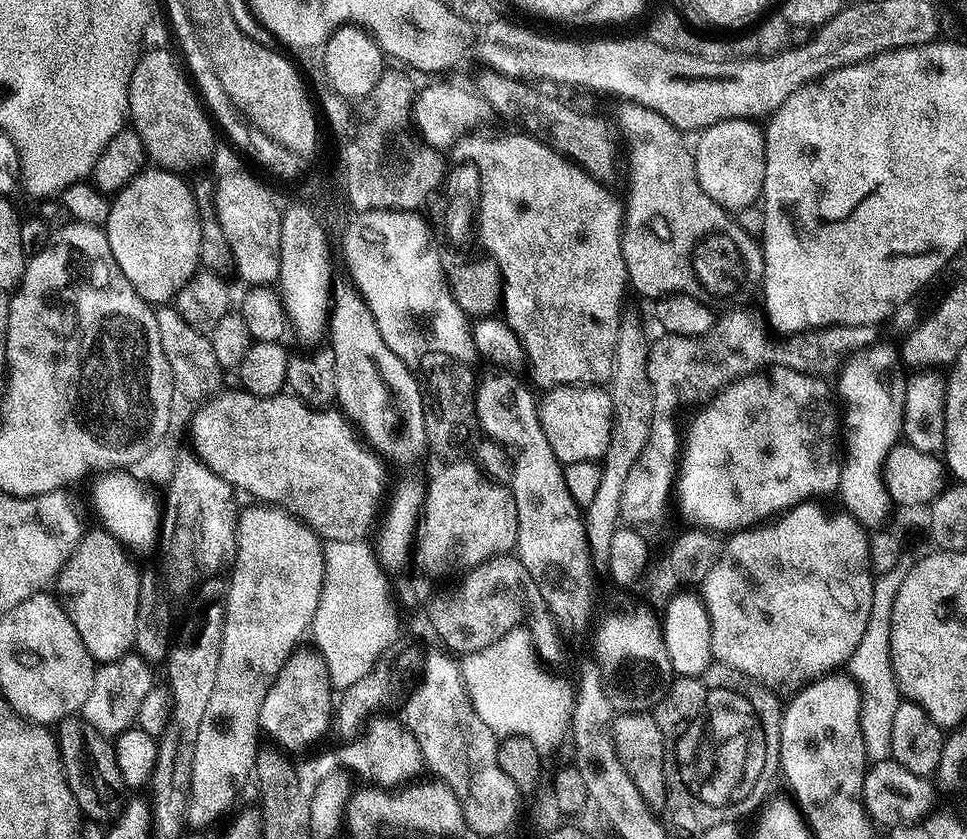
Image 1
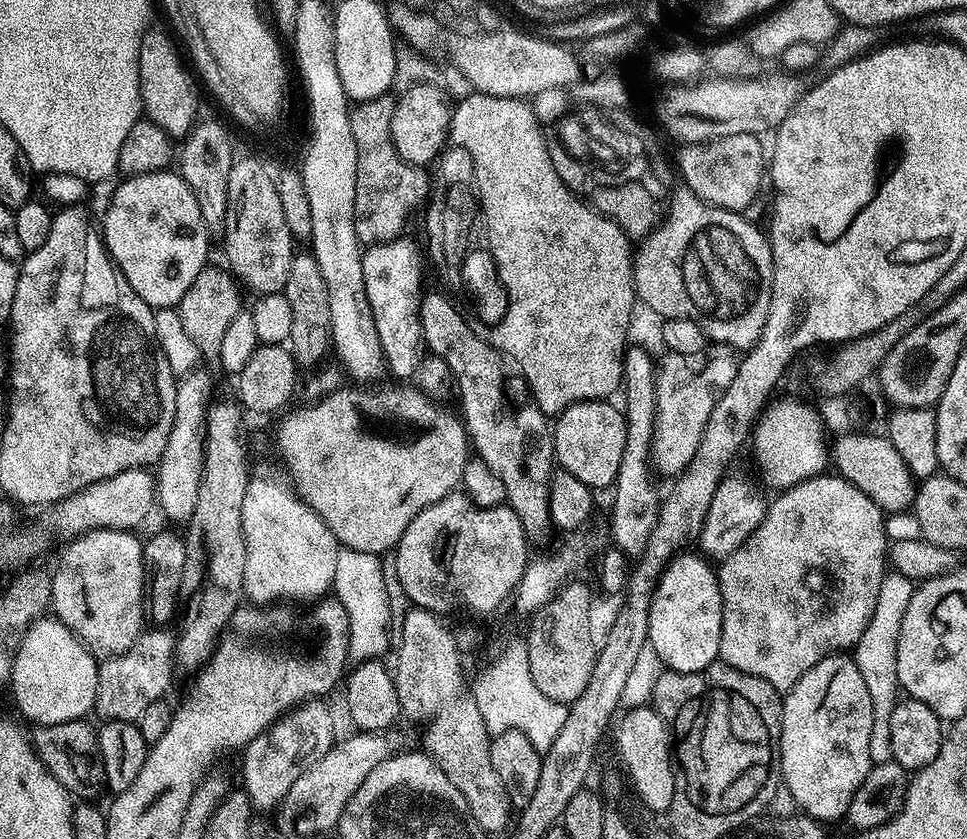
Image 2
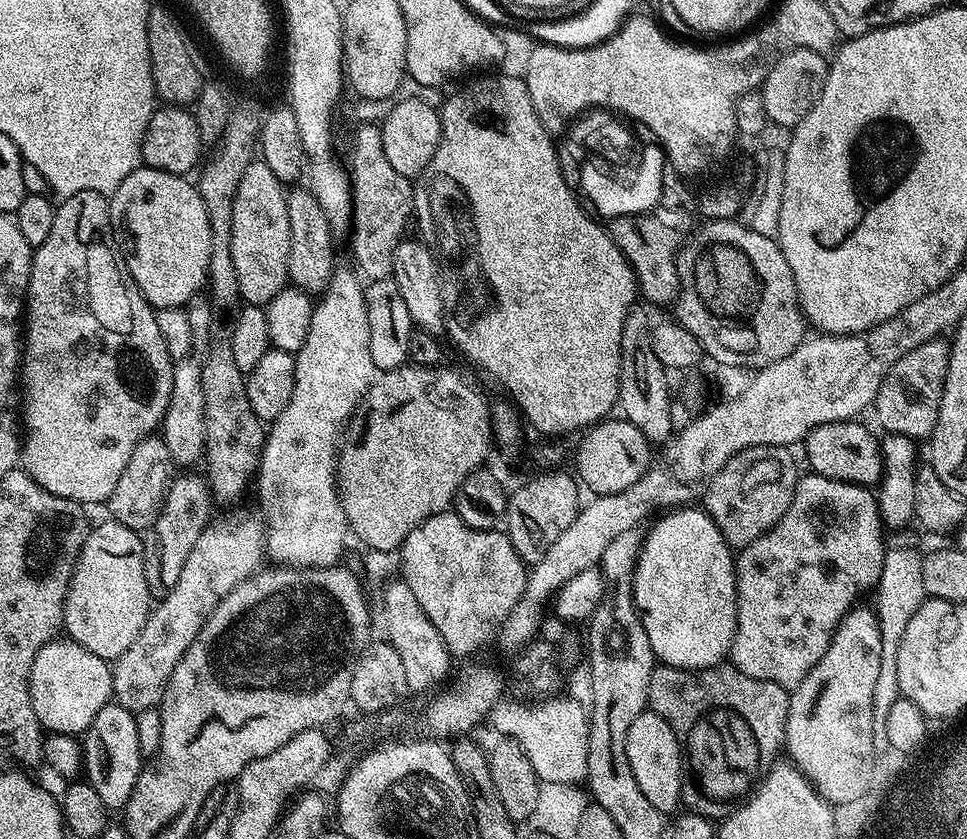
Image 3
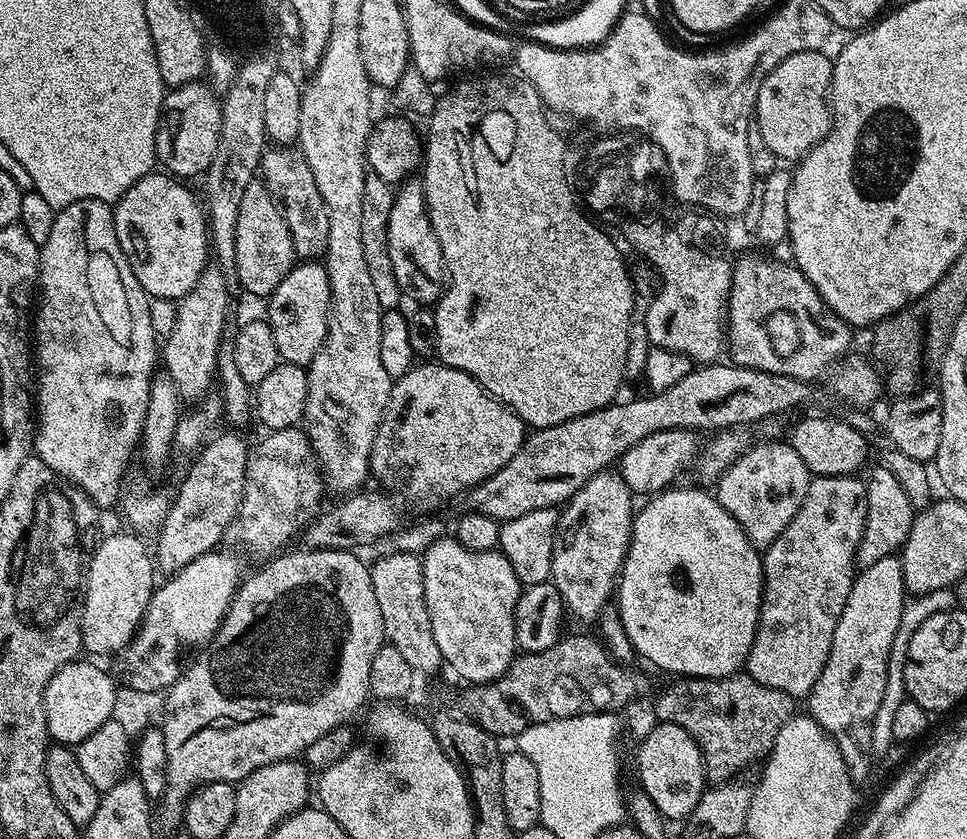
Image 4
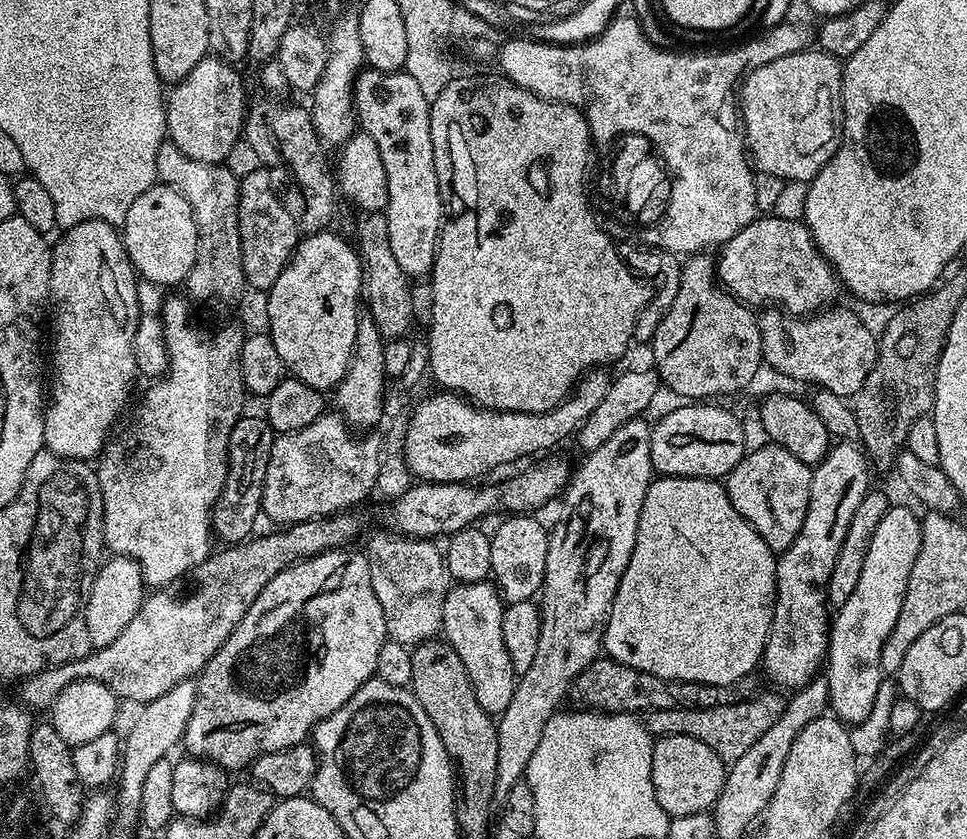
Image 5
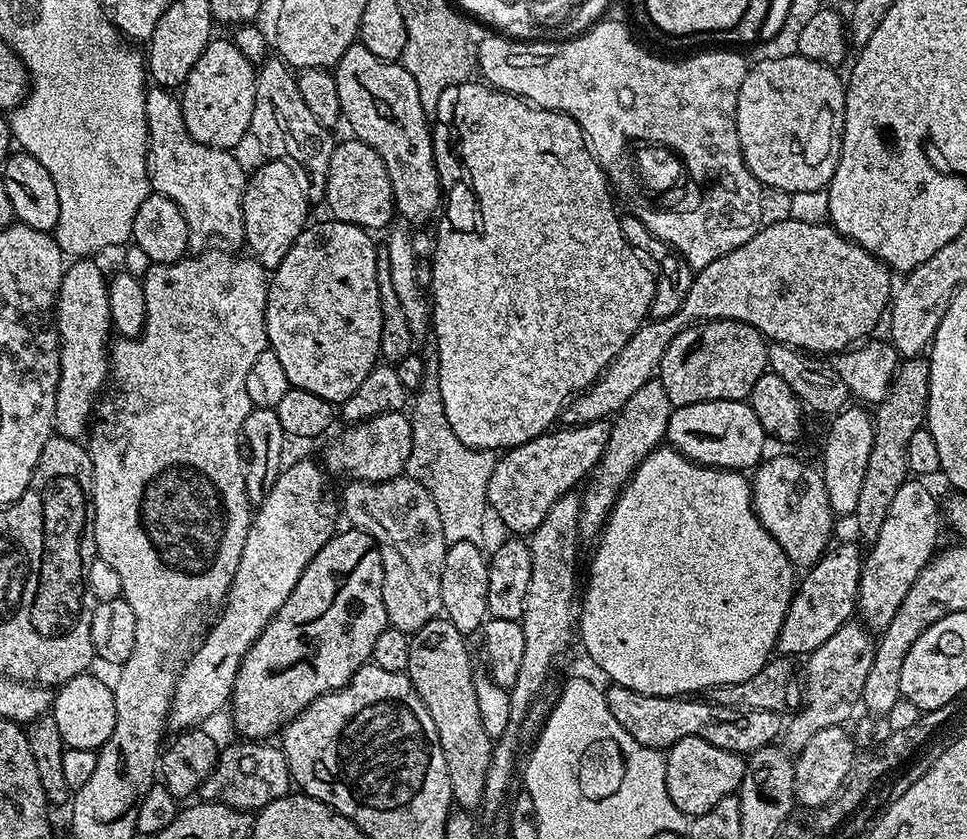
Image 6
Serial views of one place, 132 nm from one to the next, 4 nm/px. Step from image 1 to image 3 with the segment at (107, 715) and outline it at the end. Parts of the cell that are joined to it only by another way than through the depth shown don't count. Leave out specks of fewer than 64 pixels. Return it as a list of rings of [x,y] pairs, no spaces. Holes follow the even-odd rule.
[[[236,512],[225,520],[217,519],[209,523],[204,532],[198,534],[198,542],[194,542],[194,550],[190,550],[190,558],[186,558],[186,566],[182,566],[178,582],[165,591],[157,603],[161,604],[149,611],[148,621],[142,626],[138,638],[134,638],[130,650],[126,650],[126,654],[111,665],[115,703],[138,713],[157,707],[164,699],[174,666],[182,662],[186,650],[190,650],[202,626],[206,626],[210,614],[214,614],[230,590],[237,588],[247,576],[253,575],[261,567],[260,559],[263,561],[266,556],[266,528],[261,517],[256,516]]]

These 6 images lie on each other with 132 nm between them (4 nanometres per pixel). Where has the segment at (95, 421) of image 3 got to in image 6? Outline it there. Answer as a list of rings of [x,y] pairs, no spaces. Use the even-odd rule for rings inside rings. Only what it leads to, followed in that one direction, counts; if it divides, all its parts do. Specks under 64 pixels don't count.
[[[76,258],[71,261],[64,269],[64,277],[60,283],[60,295],[56,298],[56,326],[60,330],[60,381],[58,382],[58,394],[56,395],[56,409],[54,410],[55,435],[65,436],[71,440],[80,440],[81,437],[89,431],[90,421],[94,416],[94,405],[97,403],[98,397],[101,395],[100,387],[105,387],[106,381],[110,376],[110,339],[108,335],[113,335],[112,318],[110,316],[110,298],[108,297],[108,282],[106,272],[96,265],[97,261],[92,258]]]

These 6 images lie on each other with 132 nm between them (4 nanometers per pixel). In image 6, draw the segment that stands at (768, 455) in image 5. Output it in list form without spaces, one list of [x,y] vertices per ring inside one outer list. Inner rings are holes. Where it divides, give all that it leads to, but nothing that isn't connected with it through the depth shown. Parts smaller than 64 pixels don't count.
[[[769,455],[751,473],[752,508],[756,511],[758,522],[762,522],[762,526],[772,535],[774,542],[778,542],[778,546],[782,546],[793,569],[813,568],[830,547],[828,539],[832,536],[832,520],[834,521],[832,503],[828,501],[823,475],[817,469],[815,472],[810,465],[803,464],[796,456],[771,456]]]

